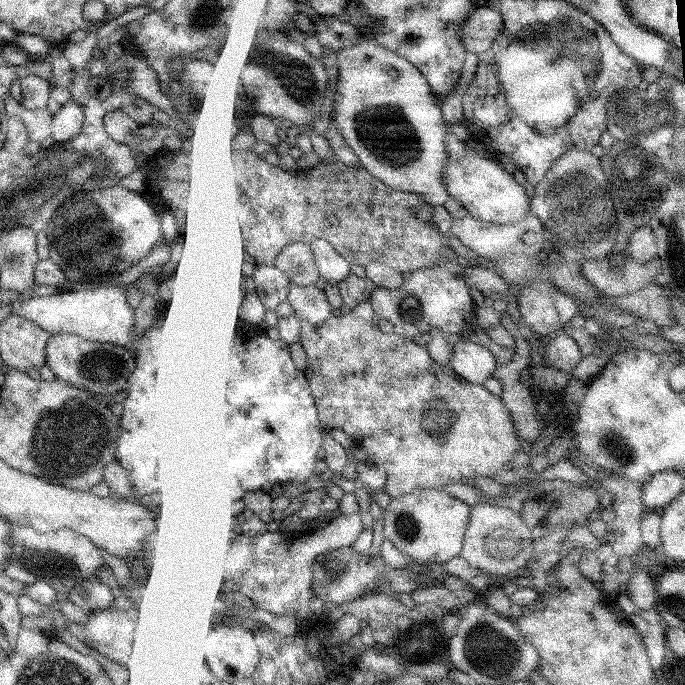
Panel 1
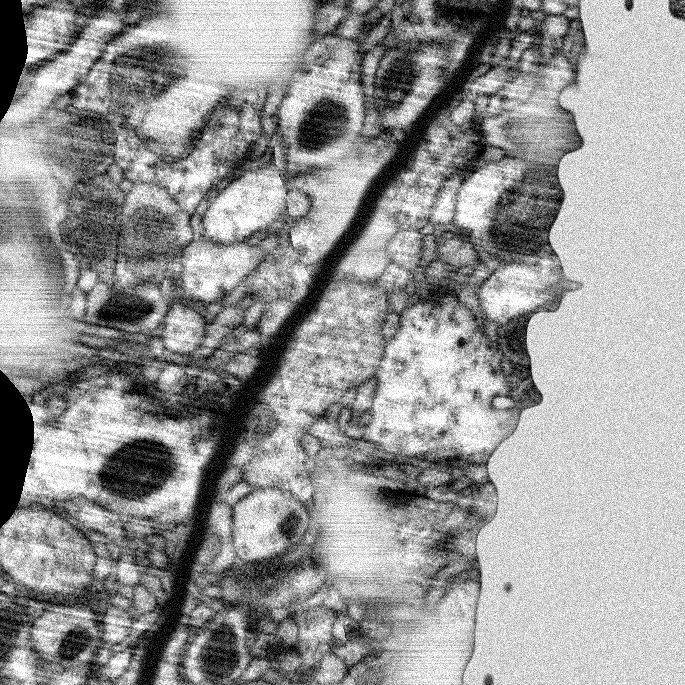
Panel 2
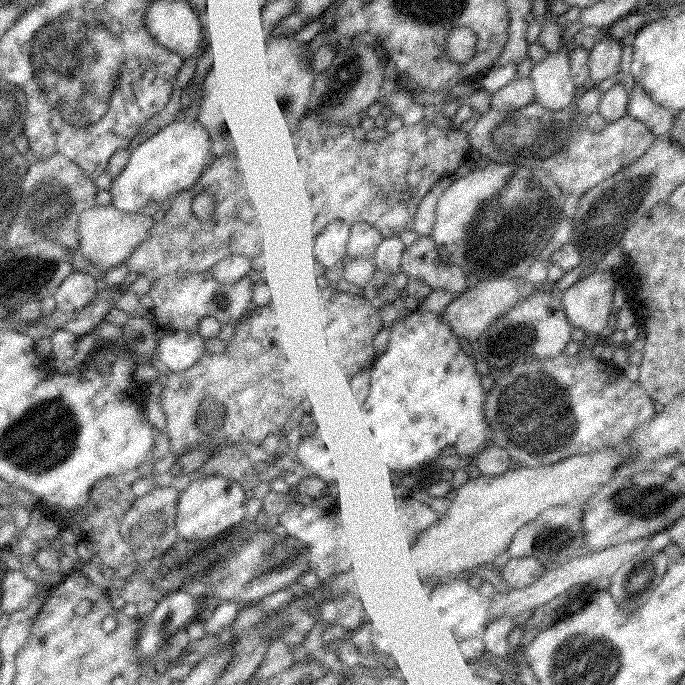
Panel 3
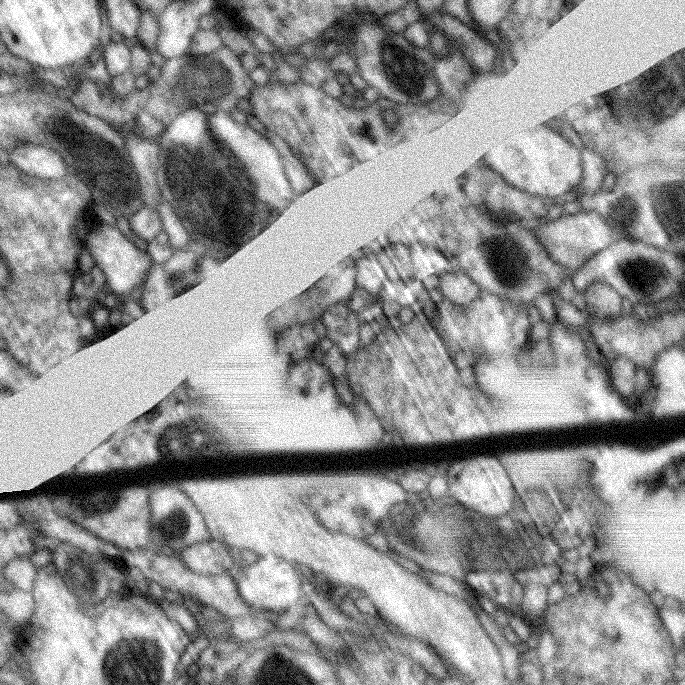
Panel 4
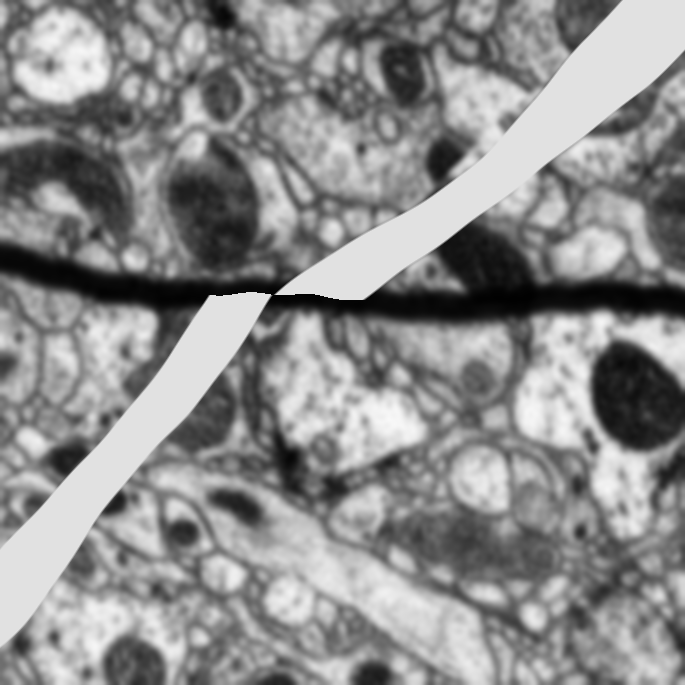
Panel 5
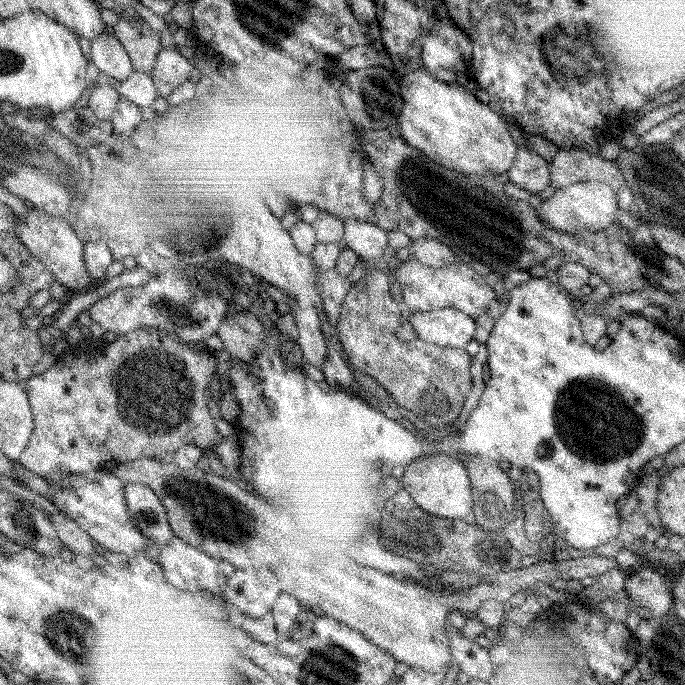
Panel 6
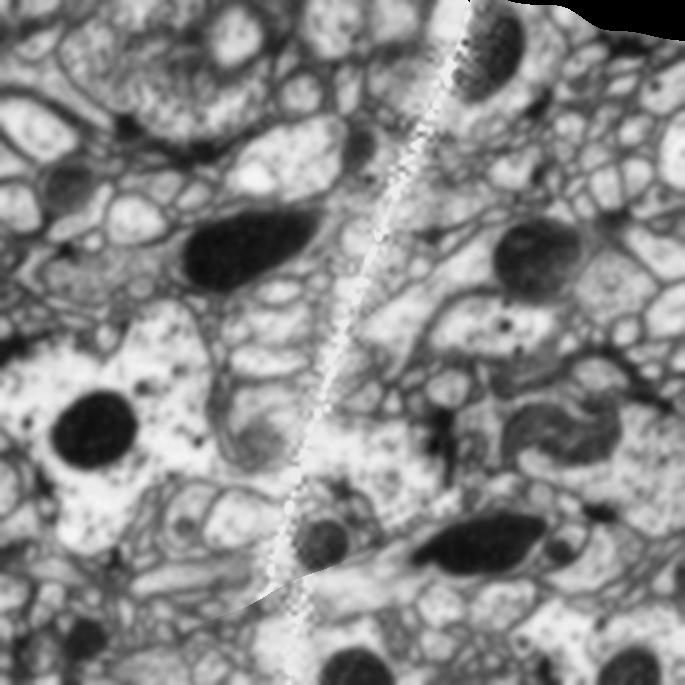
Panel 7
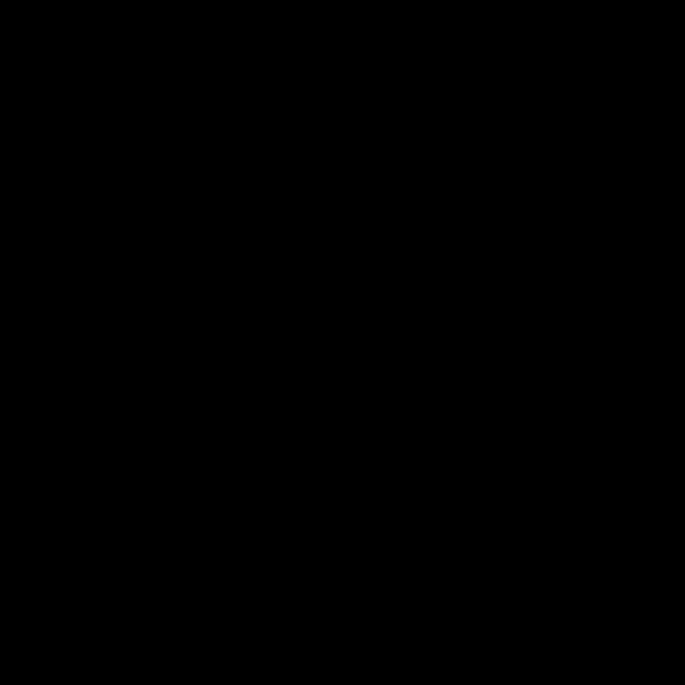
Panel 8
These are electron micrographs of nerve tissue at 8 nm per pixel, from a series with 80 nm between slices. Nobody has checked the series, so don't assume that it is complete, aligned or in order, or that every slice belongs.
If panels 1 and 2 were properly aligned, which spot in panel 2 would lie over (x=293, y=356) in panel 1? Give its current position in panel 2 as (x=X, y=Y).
(x=396, y=319)

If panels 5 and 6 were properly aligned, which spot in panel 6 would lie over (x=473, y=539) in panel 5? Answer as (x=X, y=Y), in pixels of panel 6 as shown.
(x=432, y=536)

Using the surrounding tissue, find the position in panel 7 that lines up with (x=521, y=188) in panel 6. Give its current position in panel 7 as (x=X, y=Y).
(x=204, y=211)

